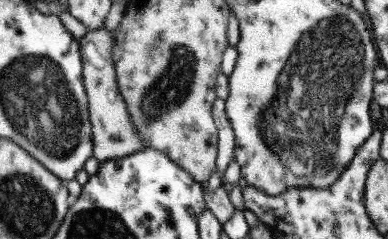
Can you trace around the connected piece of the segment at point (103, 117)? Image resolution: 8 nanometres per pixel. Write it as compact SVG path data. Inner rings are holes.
M105 29L87 31L79 40L82 55L86 55L86 91L90 91L90 119L94 159L99 162L130 155L146 148L128 119L126 104L118 92L116 75L110 52L113 48L113 31Z

